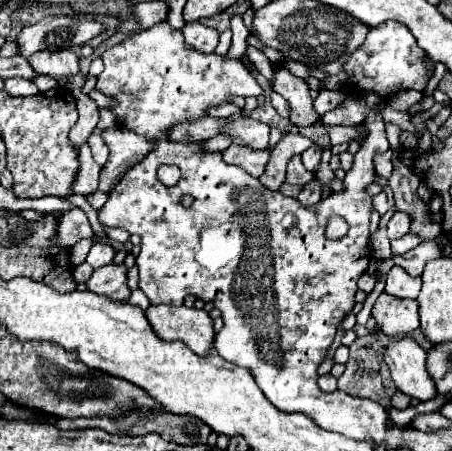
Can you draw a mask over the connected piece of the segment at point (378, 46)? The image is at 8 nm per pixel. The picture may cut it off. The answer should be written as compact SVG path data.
M383 22L371 28L365 42L351 54L343 70L349 74L347 88L351 88L351 92L375 92L383 100L393 98L401 90L423 92L433 72L427 64L425 50L417 46L417 40L401 22Z

